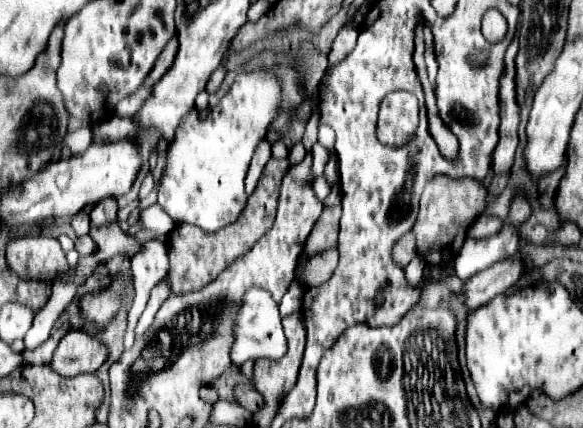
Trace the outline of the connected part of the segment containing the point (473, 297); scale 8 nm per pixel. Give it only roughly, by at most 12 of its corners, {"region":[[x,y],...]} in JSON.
{"region":[[523,254],[463,280],[465,308],[475,310],[515,286]]}

